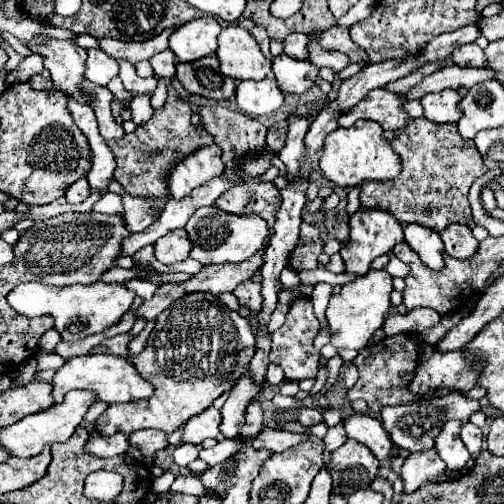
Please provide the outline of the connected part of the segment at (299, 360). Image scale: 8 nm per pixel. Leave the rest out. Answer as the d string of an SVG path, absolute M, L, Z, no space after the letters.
M298 296L292 300L290 310L286 314L286 322L280 330L272 334L272 350L270 350L270 362L278 364L284 370L284 380L300 382L304 378L314 378L318 372L318 362L322 358L320 352L314 350L312 342L320 330L320 324L314 316L312 300L306 296Z

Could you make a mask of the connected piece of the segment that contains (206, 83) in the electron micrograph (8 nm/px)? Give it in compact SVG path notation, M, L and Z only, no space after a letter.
M216 56L176 64L176 78L188 92L212 100L230 100L236 92L236 80L220 72L220 62Z

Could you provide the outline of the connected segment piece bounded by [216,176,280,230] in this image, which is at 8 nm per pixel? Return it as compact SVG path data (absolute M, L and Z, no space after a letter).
M242 176L240 184L224 192L216 206L230 214L258 214L262 216L272 230L274 224L274 212L278 210L278 188L272 182L262 182L260 178L250 180Z

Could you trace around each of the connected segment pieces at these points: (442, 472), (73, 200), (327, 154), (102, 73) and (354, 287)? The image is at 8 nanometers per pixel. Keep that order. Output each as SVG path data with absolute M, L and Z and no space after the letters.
M434 448L414 452L404 460L402 466L402 482L404 482L404 492L412 494L416 492L422 484L432 484L432 482L442 482L446 480L446 464L438 456Z
M80 178L80 180L76 180L76 182L66 190L66 200L68 200L70 204L80 204L80 202L88 196L88 190L90 190L88 180L86 180L86 178Z
M358 120L354 126L350 128L338 128L334 134L328 134L326 142L324 142L324 150L320 156L320 170L322 176L338 186L344 188L358 188L364 180L392 180L402 172L402 160L400 156L392 150L390 142L382 136L382 126L374 124L372 120Z
M90 48L86 52L88 52L86 80L106 86L110 82L110 78L114 78L118 74L118 62L98 48Z
M370 270L366 276L360 276L348 284L344 284L340 294L330 298L330 304L326 310L326 318L328 318L330 330L332 330L332 346L336 350L366 348L370 336L378 328L382 328L382 324L392 308L390 292L392 292L392 276L386 270Z

